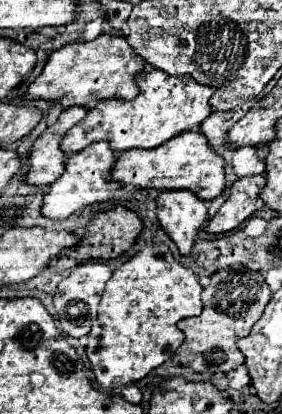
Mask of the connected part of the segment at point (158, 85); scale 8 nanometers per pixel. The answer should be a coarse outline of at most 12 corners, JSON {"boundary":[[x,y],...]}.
{"boundary":[[137,74],[133,100],[101,100],[61,140],[157,148],[199,126],[211,86]]}

